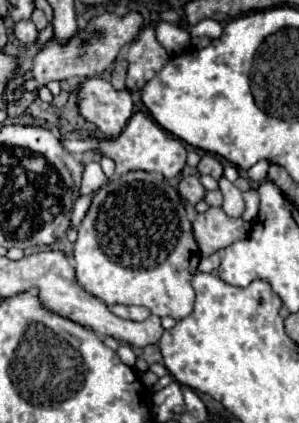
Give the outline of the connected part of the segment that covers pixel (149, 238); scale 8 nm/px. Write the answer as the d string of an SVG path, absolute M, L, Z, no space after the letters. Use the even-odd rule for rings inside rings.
M128 172L108 180L92 198L88 214L78 226L78 240L74 242L76 278L90 294L112 304L136 304L150 308L152 314L164 318L172 316L182 320L194 308L192 276L200 262L200 252L192 236L192 224L186 218L186 210L180 194L164 178L150 172Z

